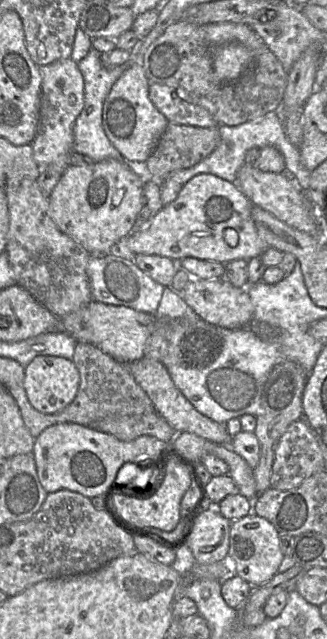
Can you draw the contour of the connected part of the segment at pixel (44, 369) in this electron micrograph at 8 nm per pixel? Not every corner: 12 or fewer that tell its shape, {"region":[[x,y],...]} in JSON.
{"region":[[36,356],[24,389],[39,412],[54,414],[75,398],[72,360]]}

